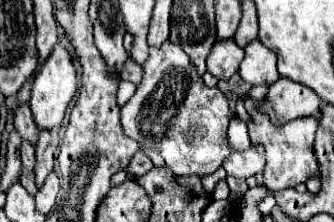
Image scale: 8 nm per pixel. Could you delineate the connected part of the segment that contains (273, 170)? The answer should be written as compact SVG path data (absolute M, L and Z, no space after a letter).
M246 99L246 111L254 117L254 123L248 125L252 143L260 143L266 147L266 167L264 167L264 185L272 191L296 187L304 183L310 175L318 175L318 163L314 157L314 133L318 129L318 117L302 117L286 123L284 127L274 127L266 115L258 111L260 101Z

